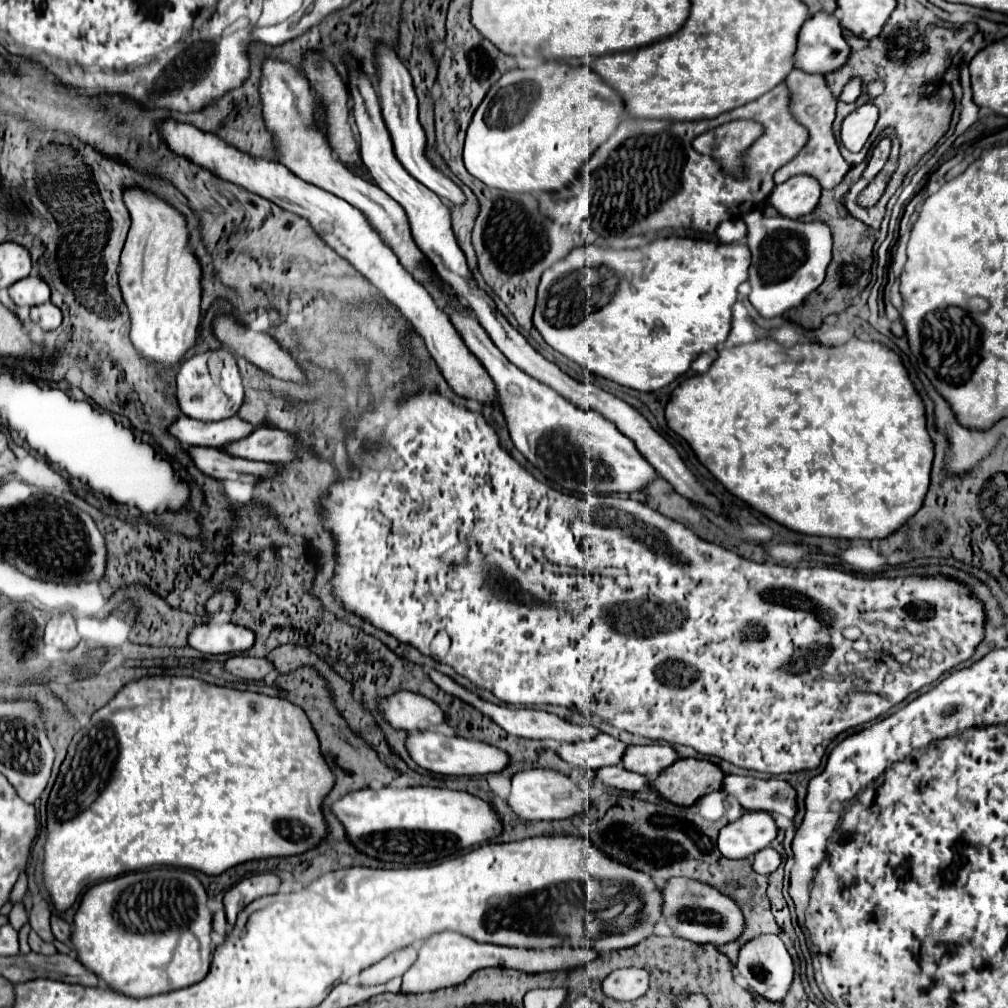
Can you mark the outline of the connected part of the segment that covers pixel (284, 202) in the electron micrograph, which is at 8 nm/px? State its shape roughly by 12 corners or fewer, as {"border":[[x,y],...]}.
{"border":[[166,121],[174,151],[308,219],[424,335],[458,395],[492,379],[362,211],[282,163]]}

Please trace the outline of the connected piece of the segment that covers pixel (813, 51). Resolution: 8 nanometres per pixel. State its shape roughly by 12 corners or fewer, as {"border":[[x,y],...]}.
{"border":[[812,15],[798,33],[794,69],[828,75],[852,49],[834,15]]}

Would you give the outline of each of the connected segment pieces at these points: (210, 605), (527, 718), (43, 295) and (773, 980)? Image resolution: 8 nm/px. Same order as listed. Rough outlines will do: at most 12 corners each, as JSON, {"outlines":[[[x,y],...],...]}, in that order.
{"outlines":[[[218,591],[206,601],[206,613],[230,611],[236,599],[230,591]],[[428,671],[444,693],[462,699],[516,737],[584,741],[600,733],[536,709],[482,701],[442,673]],[[30,275],[10,287],[18,307],[50,301],[44,279]],[[776,935],[750,939],[736,969],[750,989],[784,999],[792,963]]]}

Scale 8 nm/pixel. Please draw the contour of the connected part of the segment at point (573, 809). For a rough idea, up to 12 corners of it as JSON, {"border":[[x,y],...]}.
{"border":[[520,771],[506,805],[526,821],[568,819],[584,789],[556,771]]}

